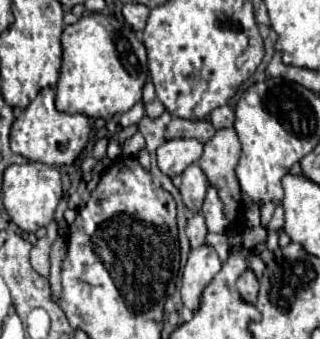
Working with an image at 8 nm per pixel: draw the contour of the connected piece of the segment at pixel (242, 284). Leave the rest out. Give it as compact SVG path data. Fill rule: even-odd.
M247 268L239 280L237 280L237 292L241 294L241 298L245 298L247 302L255 302L257 300L257 292L259 292L259 280L255 276L255 272L251 268Z

